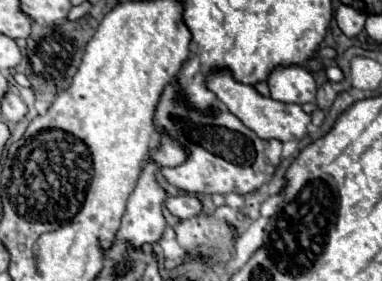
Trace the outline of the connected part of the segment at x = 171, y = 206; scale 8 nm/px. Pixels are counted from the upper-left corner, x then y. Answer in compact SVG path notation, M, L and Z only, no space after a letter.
M182 194L176 198L168 198L166 208L178 218L192 218L192 216L198 216L202 212L202 202L196 196Z

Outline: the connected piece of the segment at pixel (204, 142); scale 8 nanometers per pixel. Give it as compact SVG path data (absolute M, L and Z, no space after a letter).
M172 82L162 92L156 126L158 130L168 132L172 138L178 138L186 146L188 160L176 168L162 168L164 178L190 194L250 194L262 188L274 174L276 166L282 160L282 142L270 142L258 138L250 128L246 128L236 116L228 110L218 110L216 114L202 114L198 110L186 108L178 98L178 86Z

